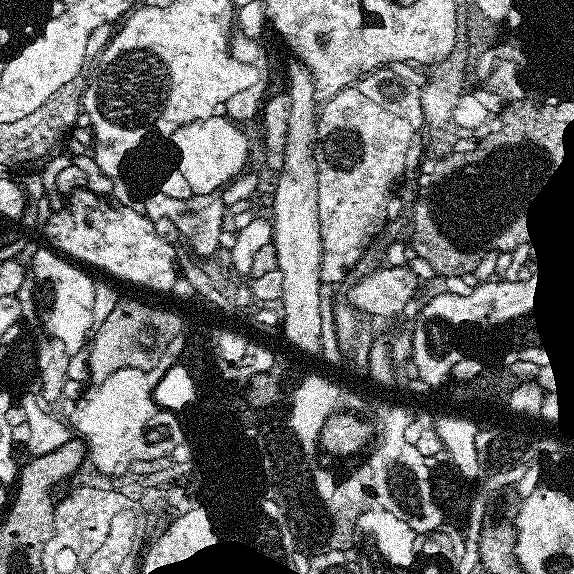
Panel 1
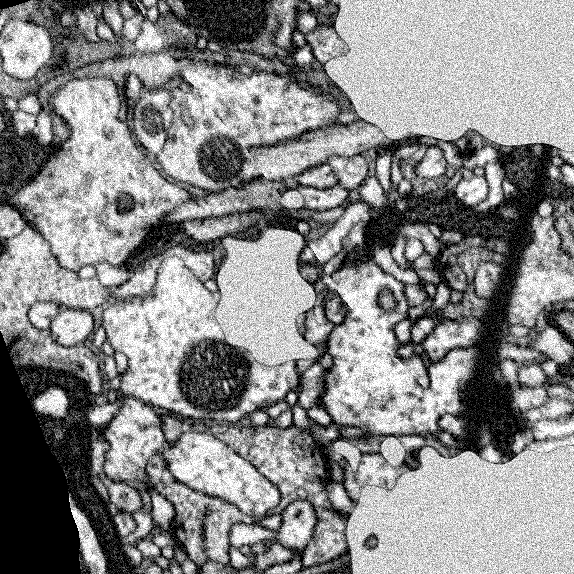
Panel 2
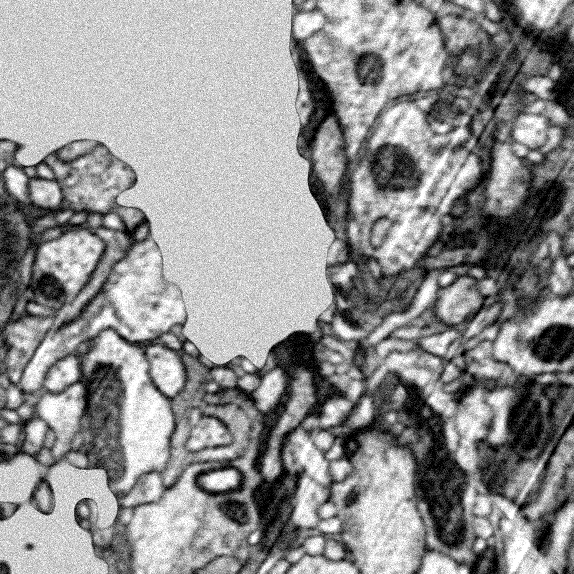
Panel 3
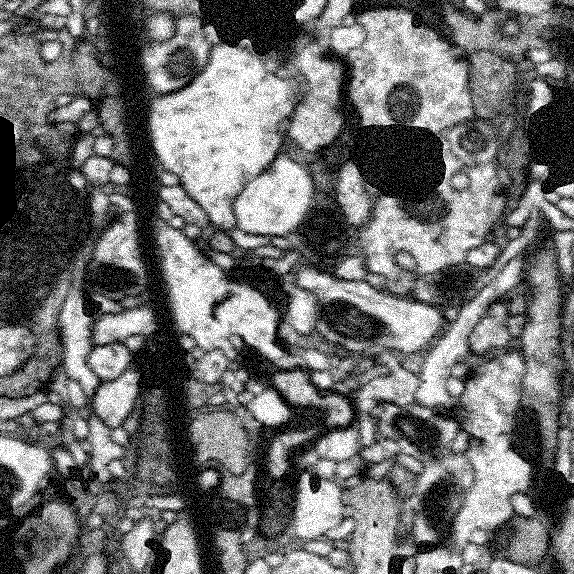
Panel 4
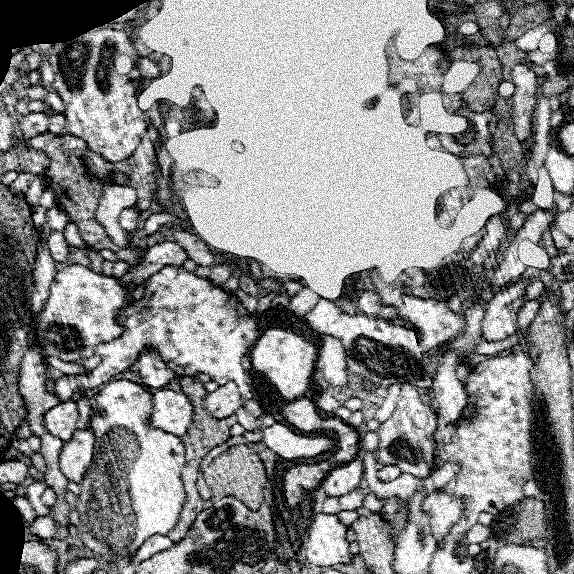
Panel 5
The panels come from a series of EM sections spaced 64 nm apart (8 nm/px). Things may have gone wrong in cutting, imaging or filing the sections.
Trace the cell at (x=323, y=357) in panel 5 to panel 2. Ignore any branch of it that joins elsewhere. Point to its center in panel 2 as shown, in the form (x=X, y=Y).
(x=324, y=198)

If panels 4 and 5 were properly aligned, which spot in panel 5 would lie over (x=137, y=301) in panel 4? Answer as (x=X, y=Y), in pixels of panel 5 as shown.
(x=82, y=356)

